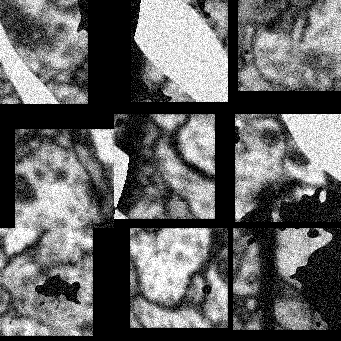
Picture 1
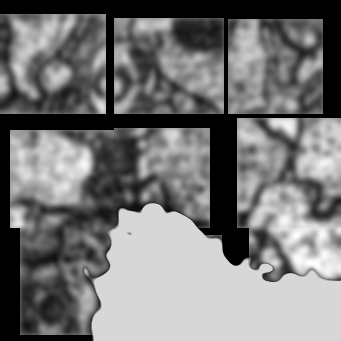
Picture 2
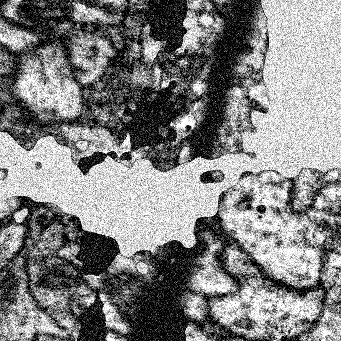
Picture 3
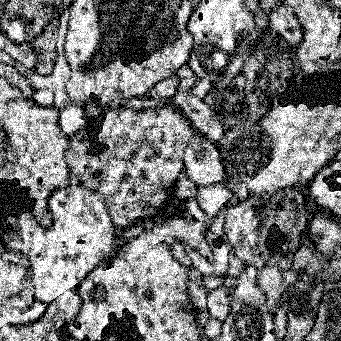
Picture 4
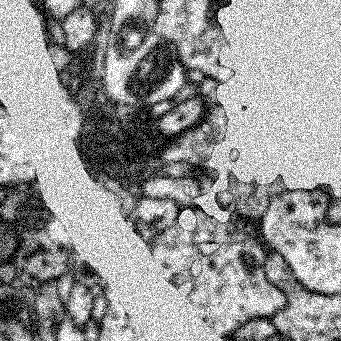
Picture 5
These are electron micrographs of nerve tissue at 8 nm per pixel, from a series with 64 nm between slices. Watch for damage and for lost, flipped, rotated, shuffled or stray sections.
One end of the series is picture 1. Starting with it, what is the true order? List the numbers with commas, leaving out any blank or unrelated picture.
1, 3, 4, 2, 5

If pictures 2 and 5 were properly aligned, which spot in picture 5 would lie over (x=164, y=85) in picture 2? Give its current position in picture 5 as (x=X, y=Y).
(x=192, y=76)

